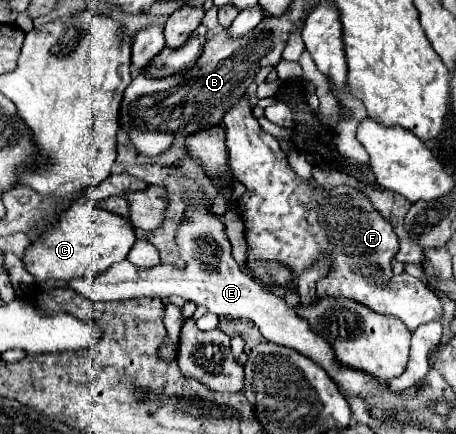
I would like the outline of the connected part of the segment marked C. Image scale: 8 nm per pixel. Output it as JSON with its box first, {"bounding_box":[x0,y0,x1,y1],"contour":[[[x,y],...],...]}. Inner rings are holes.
{"bounding_box":[24,200,136,282],"contour":[[[76,200],[60,214],[58,222],[50,228],[50,232],[46,232],[40,240],[36,240],[28,246],[28,250],[24,254],[24,264],[26,264],[26,270],[36,278],[36,282],[70,280],[70,278],[96,278],[100,272],[108,270],[110,264],[122,262],[128,256],[134,242],[136,242],[136,232],[134,232],[134,226],[130,224],[128,218],[118,216],[108,210],[100,210],[94,204],[88,204],[84,200]]]}

